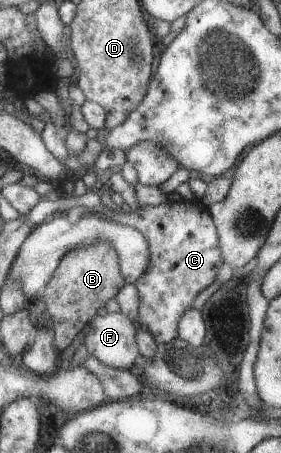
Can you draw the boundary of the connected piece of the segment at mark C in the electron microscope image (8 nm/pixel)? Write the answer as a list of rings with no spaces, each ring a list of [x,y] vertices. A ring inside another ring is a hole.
[[[191,200],[165,202],[159,205],[138,205],[133,212],[133,219],[127,215],[123,225],[131,225],[143,235],[149,249],[149,267],[147,271],[133,283],[139,294],[139,307],[136,325],[149,331],[156,345],[169,343],[177,338],[177,321],[202,289],[215,281],[217,270],[222,264],[217,231],[205,205]]]

